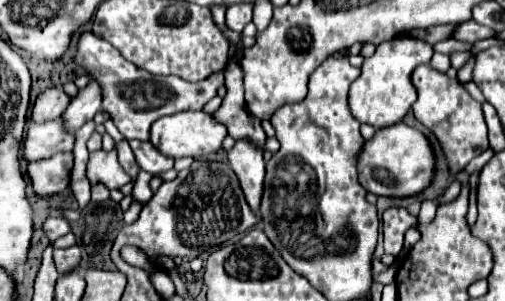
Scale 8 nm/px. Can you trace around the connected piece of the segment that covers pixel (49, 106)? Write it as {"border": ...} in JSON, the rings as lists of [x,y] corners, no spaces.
{"border":[[[51,87],[43,93],[39,93],[35,99],[35,105],[33,105],[31,121],[33,123],[45,123],[45,121],[59,119],[61,113],[65,111],[65,107],[69,105],[69,101],[71,99],[63,93],[61,87]]]}

